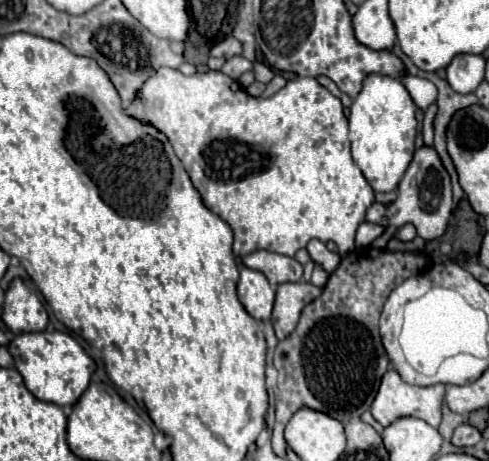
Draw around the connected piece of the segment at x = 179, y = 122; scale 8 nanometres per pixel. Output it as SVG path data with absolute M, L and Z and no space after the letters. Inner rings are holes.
M159 67L157 75L151 75L145 85L137 91L135 99L131 101L129 107L125 107L125 113L133 119L139 119L147 125L153 125L157 131L161 131L163 135L167 135L169 143L173 145L175 155L181 159L185 171L191 177L191 183L195 185L195 189L199 191L205 207L209 211L213 211L215 215L219 215L235 233L235 243L233 243L233 253L237 257L245 257L253 251L259 249L267 249L267 251L275 251L281 255L289 255L293 257L299 249L303 249L309 239L319 239L323 243L333 241L339 249L341 255L347 255L349 251L355 249L355 231L359 227L359 223L365 221L365 213L373 203L373 189L367 183L367 179L363 177L363 173L359 171L359 167L353 163L351 159L351 147L349 147L349 123L347 117L343 113L343 105L341 101L331 95L325 87L321 87L313 77L297 77L293 81L287 81L287 85L277 91L273 97L269 99L255 99L251 97L235 79L223 75L221 71L207 71L207 73L195 73L195 75L183 75L177 69L169 69L169 67Z

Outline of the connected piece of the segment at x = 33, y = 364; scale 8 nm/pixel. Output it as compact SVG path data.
M37 331L19 333L9 343L9 353L15 359L15 369L21 373L25 387L41 401L57 403L61 407L73 405L79 395L87 389L91 373L95 371L93 359L81 349L81 345L67 333L61 331Z

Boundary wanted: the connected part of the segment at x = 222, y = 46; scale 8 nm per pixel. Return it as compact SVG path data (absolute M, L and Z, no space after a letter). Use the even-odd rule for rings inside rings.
M225 37L223 41L219 41L217 45L211 47L211 57L235 57L241 53L241 43L235 37Z

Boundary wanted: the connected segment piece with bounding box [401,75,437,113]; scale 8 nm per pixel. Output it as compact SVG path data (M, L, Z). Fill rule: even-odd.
M403 75L403 77L401 77L401 83L403 83L405 89L409 91L409 95L411 95L411 99L415 101L417 109L423 111L423 113L429 109L429 105L431 105L431 103L435 101L435 97L437 97L437 87L435 87L431 81L427 81L427 79L413 77L413 75Z

